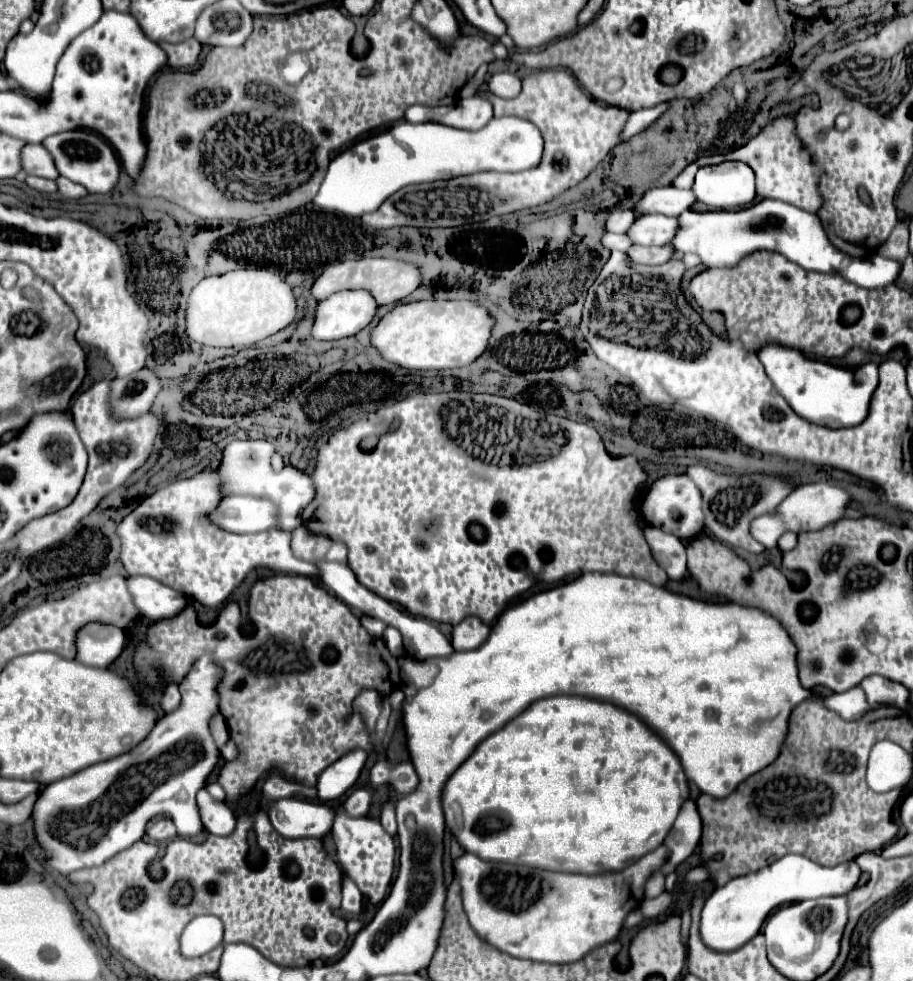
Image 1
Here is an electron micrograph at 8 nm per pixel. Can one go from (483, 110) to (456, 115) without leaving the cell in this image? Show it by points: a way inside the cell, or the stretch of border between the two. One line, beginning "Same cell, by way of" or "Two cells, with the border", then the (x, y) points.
Same cell, by way of (484, 119), (464, 121)

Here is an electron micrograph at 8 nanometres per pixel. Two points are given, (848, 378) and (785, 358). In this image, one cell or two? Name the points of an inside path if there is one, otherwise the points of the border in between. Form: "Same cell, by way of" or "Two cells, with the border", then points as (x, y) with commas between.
Same cell, by way of (822, 382), (799, 362)

